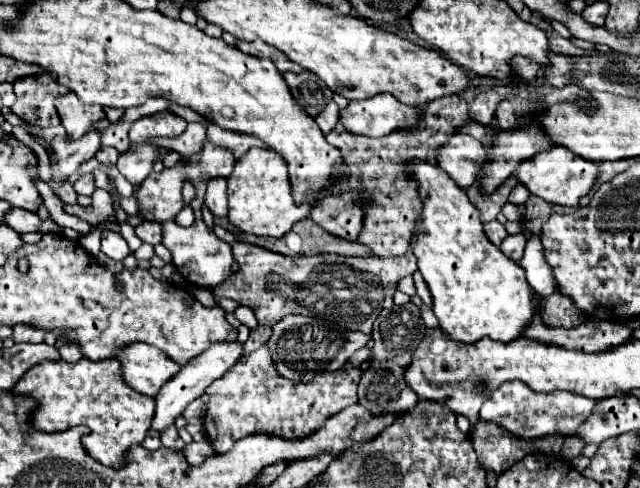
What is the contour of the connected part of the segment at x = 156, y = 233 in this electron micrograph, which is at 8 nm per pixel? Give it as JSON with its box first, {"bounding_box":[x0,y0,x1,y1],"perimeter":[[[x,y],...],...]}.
{"bounding_box":[136,222,162,244],"perimeter":[[[142,222],[136,226],[136,236],[142,240],[142,242],[148,242],[148,244],[160,244],[162,242],[162,228],[160,224],[154,224],[154,222]]]}

